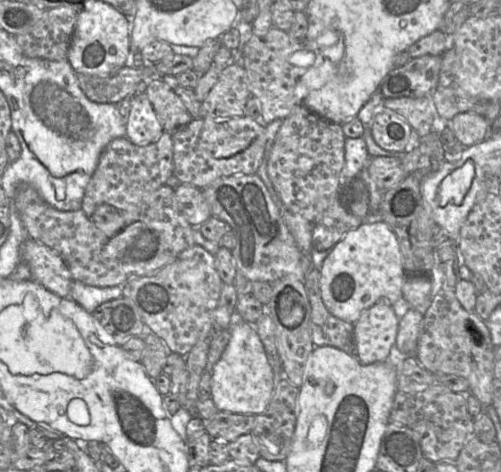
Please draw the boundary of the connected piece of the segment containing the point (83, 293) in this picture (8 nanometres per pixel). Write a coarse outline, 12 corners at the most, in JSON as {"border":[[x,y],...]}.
{"border":[[70,284],[69,298],[89,313],[122,296],[122,285]]}

